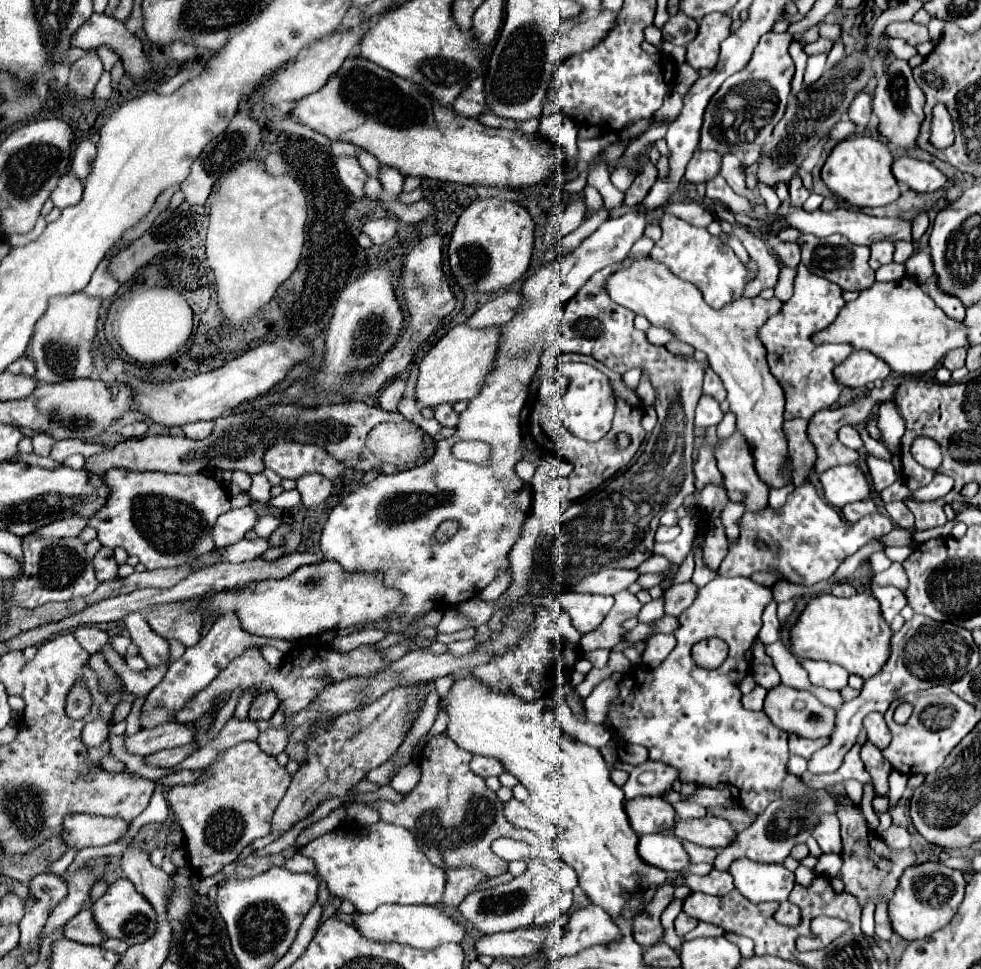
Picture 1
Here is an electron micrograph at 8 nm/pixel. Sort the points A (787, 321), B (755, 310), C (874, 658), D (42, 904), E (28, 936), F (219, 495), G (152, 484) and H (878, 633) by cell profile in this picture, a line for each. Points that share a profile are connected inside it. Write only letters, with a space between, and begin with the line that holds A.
A
B
C H
D E
F G

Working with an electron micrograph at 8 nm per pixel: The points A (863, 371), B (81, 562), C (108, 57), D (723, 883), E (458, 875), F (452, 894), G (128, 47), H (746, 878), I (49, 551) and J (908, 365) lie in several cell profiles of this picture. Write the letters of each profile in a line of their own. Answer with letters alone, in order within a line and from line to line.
A
B I
C
D
E F
G
H
J

